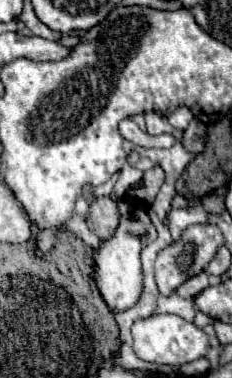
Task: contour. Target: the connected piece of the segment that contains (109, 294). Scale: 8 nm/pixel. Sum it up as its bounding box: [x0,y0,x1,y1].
[95,200,157,312]

